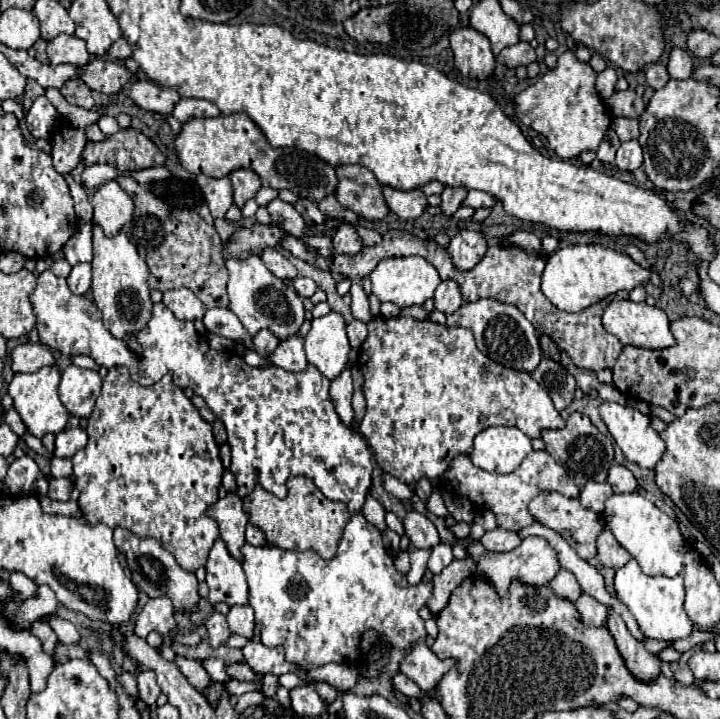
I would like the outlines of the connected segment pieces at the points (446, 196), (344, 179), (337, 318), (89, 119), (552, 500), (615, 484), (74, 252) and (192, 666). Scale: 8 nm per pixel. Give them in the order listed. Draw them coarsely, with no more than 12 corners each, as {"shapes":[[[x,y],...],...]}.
{"shapes":[[[445,187],[441,211],[453,215],[461,207],[467,191]],[[337,167],[335,197],[367,221],[389,213],[383,187],[367,167]],[[313,319],[307,361],[335,379],[349,361],[345,319]],[[57,88],[45,96],[61,116],[84,129],[104,115],[106,107],[89,111],[70,105]],[[539,493],[529,511],[561,527],[581,559],[597,555],[603,519],[579,499]],[[611,465],[607,483],[615,493],[639,487],[627,467]],[[93,223],[77,227],[65,243],[65,259],[91,261]],[[175,655],[173,663],[201,693],[211,685],[199,659]]]}

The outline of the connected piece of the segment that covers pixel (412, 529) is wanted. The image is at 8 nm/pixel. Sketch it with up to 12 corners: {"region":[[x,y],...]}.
{"region":[[415,509],[403,525],[415,549],[441,543],[435,525]]}

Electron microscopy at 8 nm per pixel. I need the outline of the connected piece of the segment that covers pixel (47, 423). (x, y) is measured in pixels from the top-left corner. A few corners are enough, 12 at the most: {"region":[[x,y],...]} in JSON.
{"region":[[59,371],[15,373],[7,385],[29,433],[65,429]]}

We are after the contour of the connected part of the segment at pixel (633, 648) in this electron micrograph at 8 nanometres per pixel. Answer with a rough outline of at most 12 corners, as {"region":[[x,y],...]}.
{"region":[[609,609],[607,629],[631,671],[643,683],[661,673],[661,657],[649,653]]}

